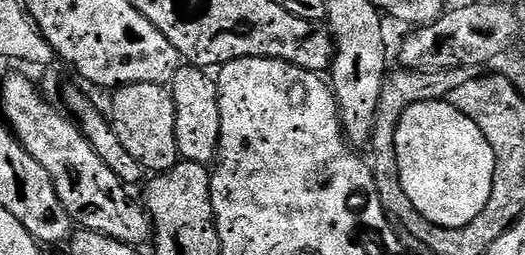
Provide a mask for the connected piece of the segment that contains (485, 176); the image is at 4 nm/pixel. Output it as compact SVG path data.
M447 100L414 103L398 123L394 147L402 189L426 220L443 228L460 228L478 219L490 199L495 159L474 119L462 115Z

